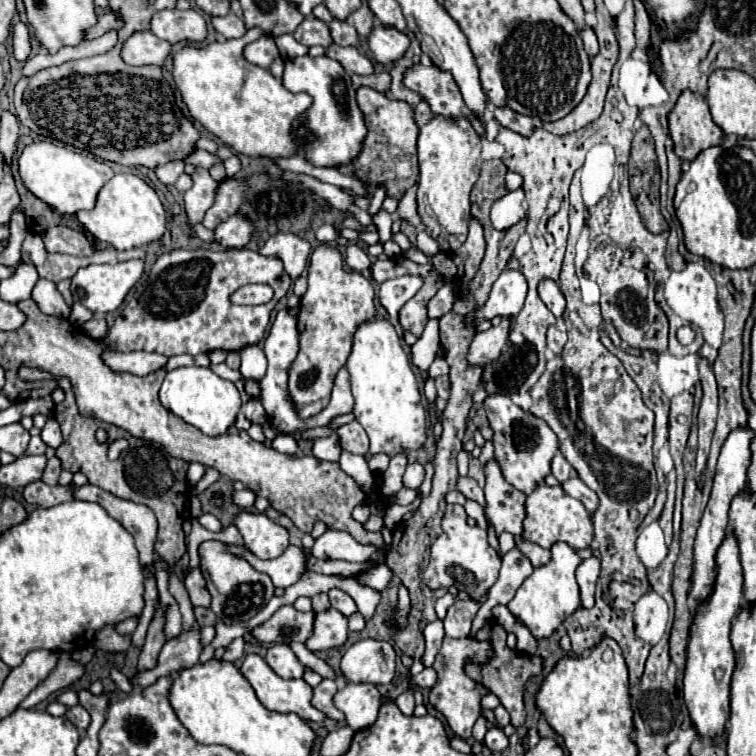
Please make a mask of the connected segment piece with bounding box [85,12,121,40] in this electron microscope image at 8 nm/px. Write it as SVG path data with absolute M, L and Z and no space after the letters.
M105 12L105 14L101 14L101 16L97 18L97 24L95 24L95 26L91 26L91 28L85 30L85 40L99 38L99 36L103 36L107 30L111 30L111 28L115 28L115 30L121 28L121 20L115 18L113 12Z

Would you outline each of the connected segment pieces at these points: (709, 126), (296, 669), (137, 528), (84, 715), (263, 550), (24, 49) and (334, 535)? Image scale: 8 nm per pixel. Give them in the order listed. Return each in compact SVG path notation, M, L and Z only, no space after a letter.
M683 90L669 114L669 136L675 154L681 160L695 160L695 156L711 146L723 142L721 128L711 120L705 98Z
M287 644L271 646L267 650L265 660L275 670L275 674L279 674L281 678L301 678L303 676L303 664L297 660L297 656Z
M85 484L85 486L77 486L73 488L73 496L77 500L87 500L87 502L97 502L101 504L109 516L113 516L125 530L129 530L135 538L135 546L139 550L139 558L141 564L153 564L155 558L155 528L157 522L155 520L147 520L147 506L143 504L133 504L131 500L121 500L93 484Z
M79 704L73 706L73 708L69 708L67 714L65 714L65 718L67 718L73 726L77 726L77 730L81 730L81 732L85 732L87 726L89 726L89 722L91 722L89 712L87 712L83 706L79 706Z
M241 512L235 518L235 526L245 540L245 546L261 560L281 556L289 544L287 530L261 512Z
M17 22L13 26L13 56L17 62L25 62L31 54L31 40L29 40L29 28L23 22Z
M327 530L315 540L313 556L319 560L347 560L347 562L365 562L369 556L377 556L373 546L357 544L347 532Z

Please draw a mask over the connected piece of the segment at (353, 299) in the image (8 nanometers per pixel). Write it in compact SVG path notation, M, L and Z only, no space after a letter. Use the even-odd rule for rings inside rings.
M321 244L311 256L309 288L303 294L299 306L301 350L289 370L289 394L301 418L309 418L327 406L335 374L341 366L345 366L351 352L357 324L373 320L373 316L375 304L371 282L359 272L345 272L339 250Z

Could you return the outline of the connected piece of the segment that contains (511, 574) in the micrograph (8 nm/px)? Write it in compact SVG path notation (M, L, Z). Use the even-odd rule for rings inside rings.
M513 548L511 552L507 552L503 556L503 566L499 570L499 578L497 582L489 588L489 598L487 602L479 608L477 612L477 618L473 620L473 630L471 630L471 636L491 618L491 608L497 606L497 604L507 604L517 588L523 584L523 580L533 572L533 566L531 562L521 554L517 552L517 548Z

